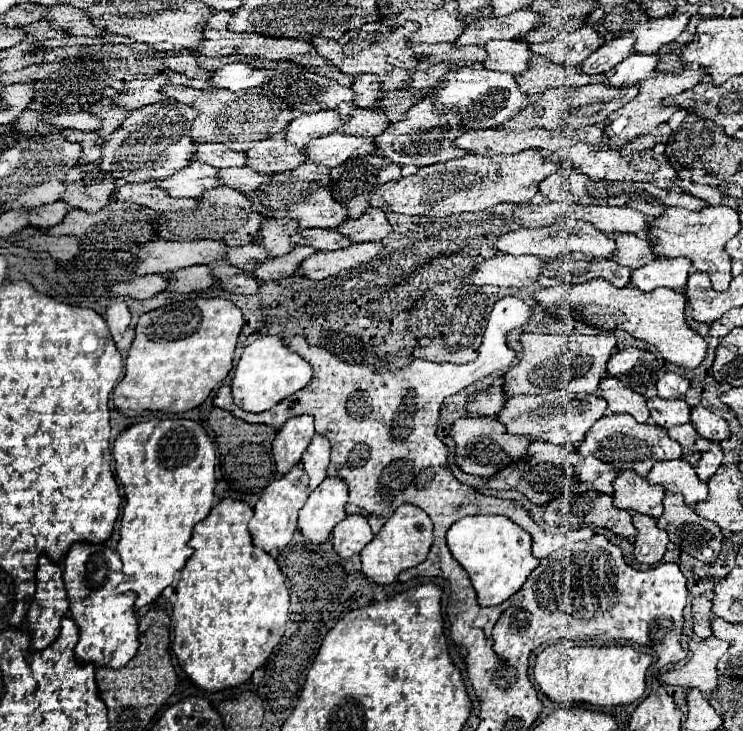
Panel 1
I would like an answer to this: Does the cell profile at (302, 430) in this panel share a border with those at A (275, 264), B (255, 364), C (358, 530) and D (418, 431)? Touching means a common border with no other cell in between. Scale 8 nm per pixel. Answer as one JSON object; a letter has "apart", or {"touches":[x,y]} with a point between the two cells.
{"A":"apart","B":"apart","C":"apart","D":{"touches":[295,416]}}

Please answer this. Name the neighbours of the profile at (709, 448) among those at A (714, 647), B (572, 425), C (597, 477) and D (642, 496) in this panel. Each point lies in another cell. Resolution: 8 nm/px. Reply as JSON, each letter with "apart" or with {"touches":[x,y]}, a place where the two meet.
{"A":"apart","B":"apart","C":"apart","D":"apart"}

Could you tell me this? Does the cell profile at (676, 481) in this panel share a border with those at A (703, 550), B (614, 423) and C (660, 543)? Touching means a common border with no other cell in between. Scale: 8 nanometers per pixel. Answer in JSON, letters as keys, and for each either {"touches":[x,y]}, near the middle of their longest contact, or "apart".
{"A":{"touches":[683,497]},"B":{"touches":[661,460]},"C":"apart"}

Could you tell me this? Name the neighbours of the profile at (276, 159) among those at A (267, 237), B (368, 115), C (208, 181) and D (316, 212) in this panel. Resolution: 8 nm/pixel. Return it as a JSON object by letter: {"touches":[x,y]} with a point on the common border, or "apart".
{"A":"apart","B":"apart","C":"apart","D":{"touches":[292,169]}}

